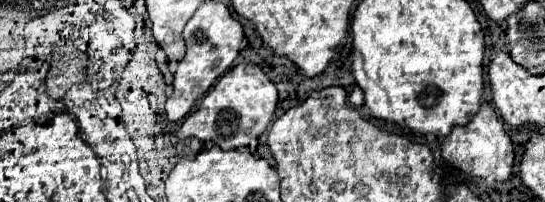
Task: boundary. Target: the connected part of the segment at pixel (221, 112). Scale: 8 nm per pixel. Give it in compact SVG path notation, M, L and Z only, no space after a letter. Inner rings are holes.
M242 62L232 70L228 70L210 88L200 108L184 120L176 136L180 140L198 138L200 142L212 142L222 150L242 148L242 146L248 146L252 138L258 138L268 130L272 116L276 112L276 106L278 106L278 92L276 92L276 86L264 74L264 70L256 64Z

